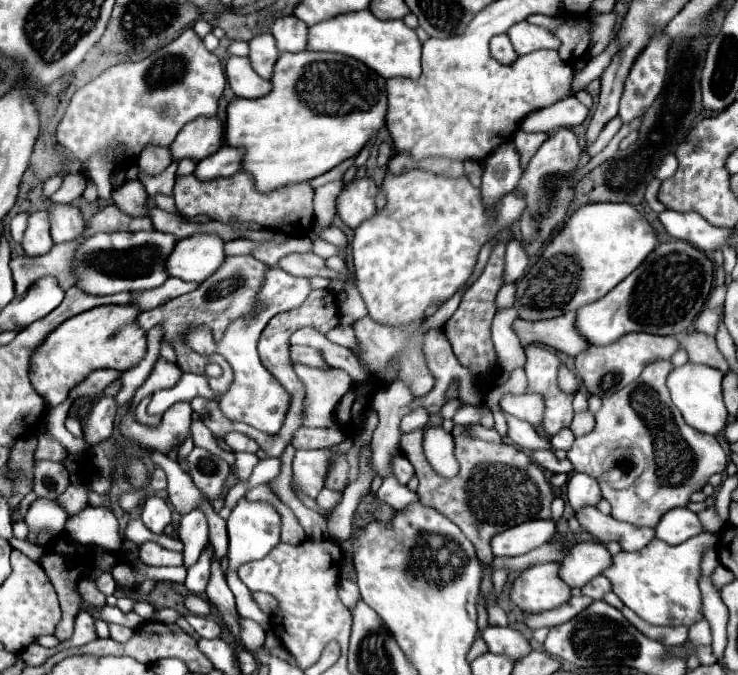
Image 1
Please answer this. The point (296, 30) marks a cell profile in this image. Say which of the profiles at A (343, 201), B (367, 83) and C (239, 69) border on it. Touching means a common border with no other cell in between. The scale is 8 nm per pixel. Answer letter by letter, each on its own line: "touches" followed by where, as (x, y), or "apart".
A: apart
B: touches (294, 52)
C: apart

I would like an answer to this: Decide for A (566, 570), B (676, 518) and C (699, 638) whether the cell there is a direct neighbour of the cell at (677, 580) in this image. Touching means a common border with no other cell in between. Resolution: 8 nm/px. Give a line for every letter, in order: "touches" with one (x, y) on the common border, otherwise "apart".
A: touches (608, 566)
B: touches (680, 542)
C: touches (694, 622)

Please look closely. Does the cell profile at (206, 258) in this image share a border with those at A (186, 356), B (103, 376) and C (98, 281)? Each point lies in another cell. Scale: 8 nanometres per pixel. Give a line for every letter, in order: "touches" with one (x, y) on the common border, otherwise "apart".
A: touches (215, 271)
B: apart
C: touches (167, 258)

